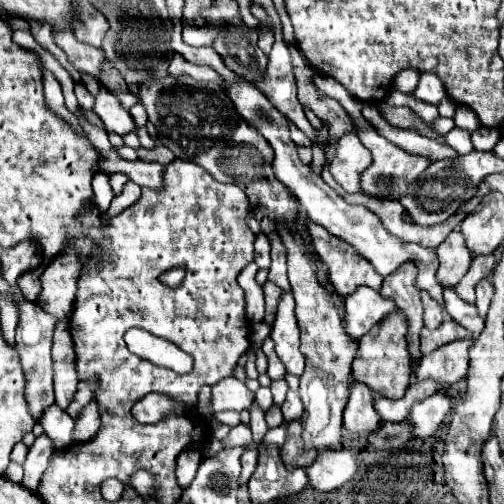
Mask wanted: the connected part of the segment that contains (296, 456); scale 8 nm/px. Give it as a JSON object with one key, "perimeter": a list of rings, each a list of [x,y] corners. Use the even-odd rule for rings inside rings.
{"perimeter":[[[290,422],[288,426],[288,438],[282,446],[282,462],[288,464],[290,468],[296,466],[310,466],[318,454],[318,450],[306,450],[302,436],[300,436],[302,424],[300,422]]]}

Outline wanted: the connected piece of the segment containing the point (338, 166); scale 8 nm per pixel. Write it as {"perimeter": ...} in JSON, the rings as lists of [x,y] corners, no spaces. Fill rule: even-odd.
{"perimeter":[[[346,132],[338,140],[336,156],[330,164],[330,174],[346,192],[360,192],[360,172],[372,162],[370,152],[360,144],[354,132]]]}

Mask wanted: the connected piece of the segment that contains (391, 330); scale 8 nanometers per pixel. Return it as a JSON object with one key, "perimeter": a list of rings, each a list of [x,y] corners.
{"perimeter":[[[400,310],[392,312],[392,316],[386,316],[380,324],[376,324],[372,332],[368,332],[358,340],[358,352],[352,364],[354,378],[358,382],[368,384],[382,396],[402,398],[412,376],[412,356],[408,352],[406,334],[408,334],[408,320],[404,320],[404,314]]]}

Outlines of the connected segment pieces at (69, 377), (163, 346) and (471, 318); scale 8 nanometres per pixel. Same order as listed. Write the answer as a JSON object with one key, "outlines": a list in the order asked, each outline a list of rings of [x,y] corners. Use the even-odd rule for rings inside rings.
{"outlines":[[[[60,320],[54,330],[54,392],[56,392],[56,404],[60,408],[68,408],[74,400],[78,376],[74,370],[74,348],[72,348],[72,336],[66,320]]],[[[132,328],[124,334],[124,340],[132,354],[136,354],[144,360],[150,360],[156,366],[164,366],[164,368],[170,368],[180,374],[192,370],[192,358],[186,352],[182,352],[176,344],[172,344],[164,338],[152,336],[146,330]]],[[[442,286],[442,290],[444,290],[444,310],[450,314],[450,318],[468,328],[474,336],[478,336],[484,328],[484,320],[478,316],[476,306],[468,304],[466,300],[460,300],[460,296],[456,296],[452,286]]]]}

